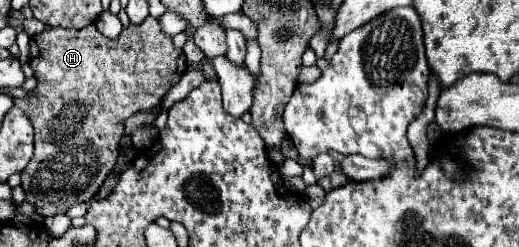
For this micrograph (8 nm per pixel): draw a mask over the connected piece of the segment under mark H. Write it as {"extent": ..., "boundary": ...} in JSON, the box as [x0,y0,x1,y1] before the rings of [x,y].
{"extent":[16,19,186,217],"boundary":[[[144,19],[140,25],[128,25],[120,37],[104,37],[96,25],[84,29],[48,27],[46,31],[30,39],[30,65],[36,71],[38,85],[28,99],[16,99],[16,105],[24,111],[34,127],[34,157],[26,165],[22,175],[22,189],[26,201],[42,217],[54,217],[66,213],[74,203],[84,203],[96,195],[114,169],[120,139],[124,135],[124,121],[136,111],[158,105],[164,93],[178,83],[186,71],[186,57],[180,49],[174,49],[172,37],[160,31],[158,19]]]}

